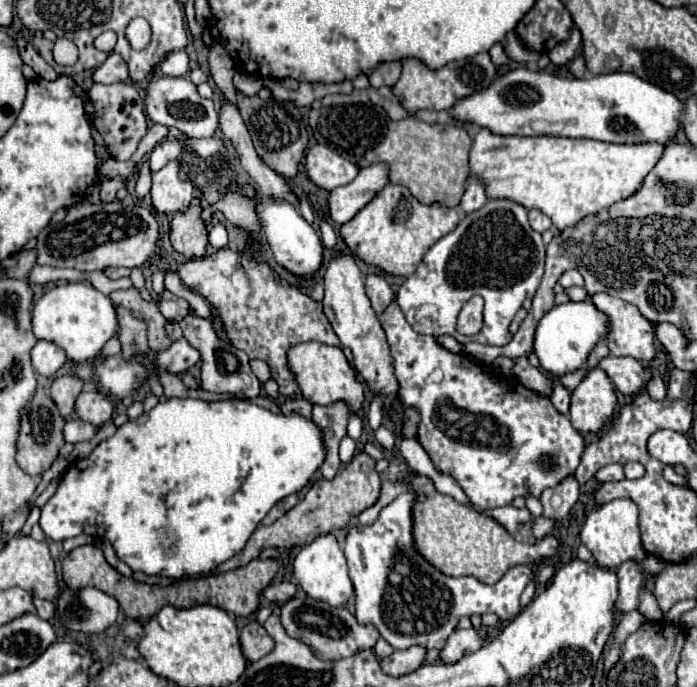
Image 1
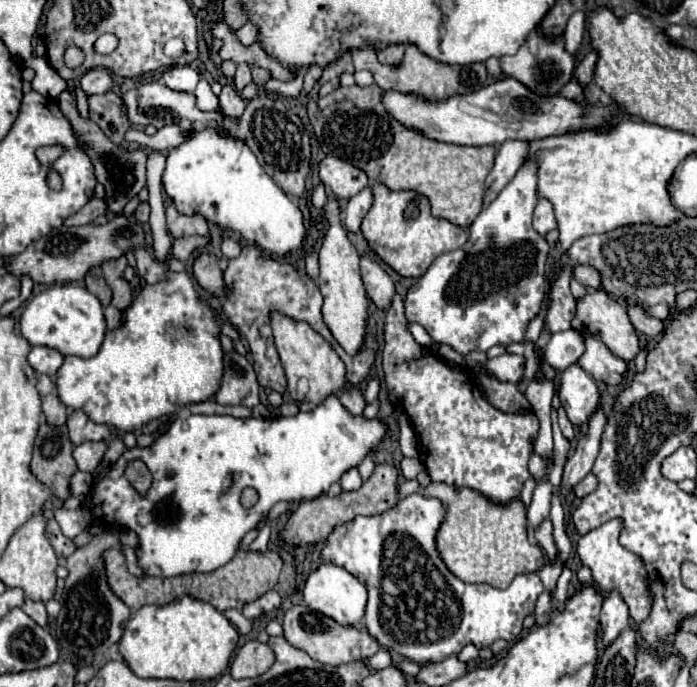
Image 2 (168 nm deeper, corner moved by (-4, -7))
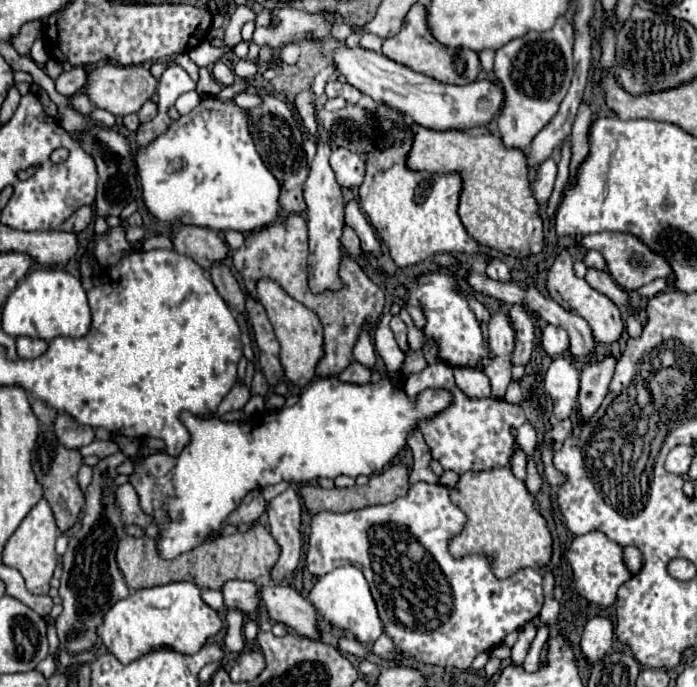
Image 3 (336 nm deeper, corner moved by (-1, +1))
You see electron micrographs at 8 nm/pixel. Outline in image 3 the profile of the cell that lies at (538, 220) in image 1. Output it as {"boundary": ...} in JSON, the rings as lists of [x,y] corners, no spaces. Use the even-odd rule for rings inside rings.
{"boundary":[[[547,158],[543,164],[539,164],[537,176],[533,180],[533,192],[539,204],[545,204],[549,200],[555,186],[555,178],[557,178],[557,162],[553,158]]]}

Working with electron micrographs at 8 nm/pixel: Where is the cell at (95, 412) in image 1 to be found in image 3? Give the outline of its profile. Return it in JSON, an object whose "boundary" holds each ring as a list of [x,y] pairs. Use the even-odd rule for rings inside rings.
{"boundary":[[[63,414],[57,416],[57,420],[53,424],[53,430],[55,430],[57,440],[65,448],[75,448],[75,450],[91,444],[93,438],[95,438],[93,428],[87,428],[83,424],[75,424],[75,420],[71,420],[69,416],[63,416]]]}

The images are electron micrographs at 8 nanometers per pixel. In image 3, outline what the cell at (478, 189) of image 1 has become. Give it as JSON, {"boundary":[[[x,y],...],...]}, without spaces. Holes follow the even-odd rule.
{"boundary":[[[561,16],[551,30],[529,32],[523,38],[511,40],[509,44],[505,44],[503,48],[497,50],[495,76],[497,76],[497,82],[503,88],[503,108],[501,108],[501,114],[499,114],[499,120],[497,120],[497,130],[503,138],[503,142],[505,142],[505,146],[525,150],[531,144],[531,140],[537,136],[537,132],[559,110],[559,104],[561,104],[563,96],[567,94],[567,88],[569,88],[571,78],[573,78],[573,40],[575,40],[573,24],[565,16]]]}

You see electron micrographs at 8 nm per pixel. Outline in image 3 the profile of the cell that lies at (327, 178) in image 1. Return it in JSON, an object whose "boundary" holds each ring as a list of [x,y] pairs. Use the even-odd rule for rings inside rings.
{"boundary":[[[337,148],[331,154],[331,168],[337,176],[339,186],[343,188],[359,188],[365,178],[365,160],[347,150],[347,148]]]}

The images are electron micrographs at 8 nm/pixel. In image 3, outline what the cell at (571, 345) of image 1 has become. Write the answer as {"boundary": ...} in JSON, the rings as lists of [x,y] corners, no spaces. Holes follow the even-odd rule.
{"boundary":[[[547,324],[543,328],[541,346],[549,356],[559,356],[561,352],[565,352],[569,348],[569,336],[567,336],[567,332],[563,328]]]}

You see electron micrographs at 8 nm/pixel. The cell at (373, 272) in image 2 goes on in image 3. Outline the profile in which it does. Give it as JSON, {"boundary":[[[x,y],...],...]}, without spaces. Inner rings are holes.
{"boundary":[[[343,226],[343,234],[341,234],[341,244],[343,244],[343,248],[347,250],[347,254],[349,256],[353,256],[353,258],[357,258],[359,254],[361,254],[361,246],[359,246],[359,238],[357,238],[357,234],[355,234],[355,230],[351,228],[351,226]]]}

